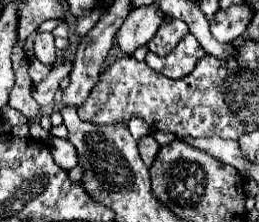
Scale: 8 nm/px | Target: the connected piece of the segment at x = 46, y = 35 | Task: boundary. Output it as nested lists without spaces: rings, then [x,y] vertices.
[[[40,32],[36,36],[36,42],[34,42],[34,54],[36,58],[46,64],[46,66],[54,66],[58,60],[56,60],[56,46],[54,46],[54,36],[52,32]]]

